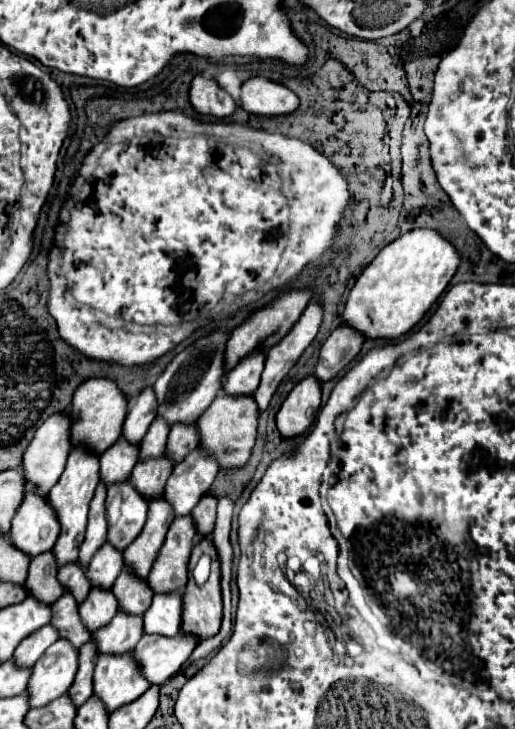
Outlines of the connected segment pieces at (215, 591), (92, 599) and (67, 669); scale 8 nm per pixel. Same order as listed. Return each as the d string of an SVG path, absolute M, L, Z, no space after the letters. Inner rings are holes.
M204 537L200 543L196 543L196 547L192 549L192 557L188 563L188 583L184 589L184 603L182 603L182 633L190 633L194 637L198 637L198 641L204 641L206 637L212 637L218 633L220 629L220 619L222 619L222 597L220 597L220 561L218 555L210 543L210 537ZM208 553L212 557L212 571L210 577L204 585L196 585L192 579L192 569L198 563L198 559Z
M92 589L86 601L78 609L82 623L90 633L108 625L116 615L116 611L118 611L116 597L110 591L100 591L100 589Z
M58 639L34 663L26 685L30 707L44 707L70 689L74 673L78 671L78 651L66 641Z

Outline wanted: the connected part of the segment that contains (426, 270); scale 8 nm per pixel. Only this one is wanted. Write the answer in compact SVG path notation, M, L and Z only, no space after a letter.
M432 229L408 231L406 235L386 245L356 279L342 313L342 325L362 333L366 339L398 339L400 335L408 333L414 325L420 323L424 313L436 303L436 299L442 295L446 285L454 277L458 265L460 265L460 253L442 235L438 235Z

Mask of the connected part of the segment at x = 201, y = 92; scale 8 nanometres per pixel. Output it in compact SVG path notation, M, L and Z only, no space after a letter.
M196 75L190 87L190 101L198 113L228 117L236 109L236 101L216 83L216 79L206 79Z

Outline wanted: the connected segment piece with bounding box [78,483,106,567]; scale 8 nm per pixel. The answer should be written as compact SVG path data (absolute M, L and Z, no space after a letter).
M98 485L96 495L90 503L88 513L88 527L86 527L86 539L80 545L80 557L78 563L82 567L88 567L94 553L106 543L106 515L104 515L104 501L106 501L106 485Z

